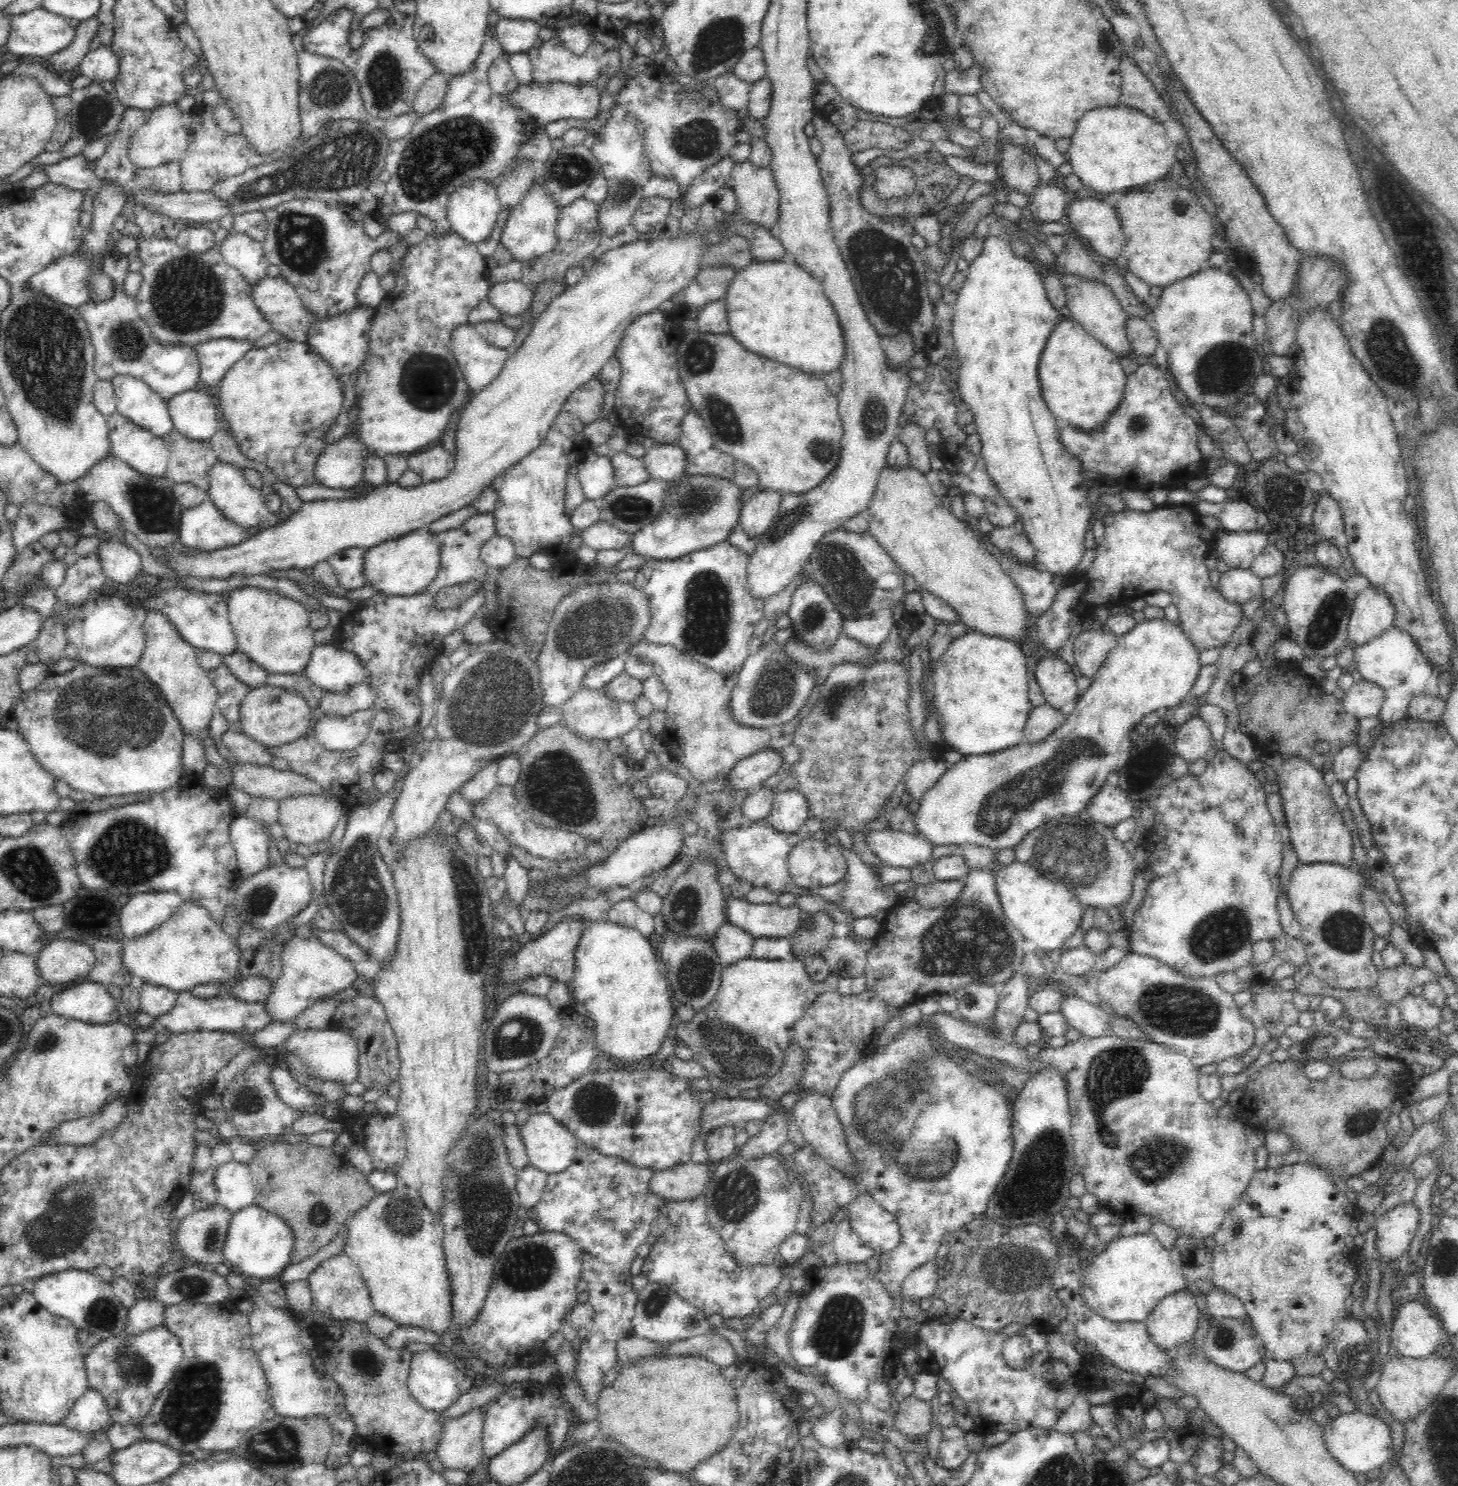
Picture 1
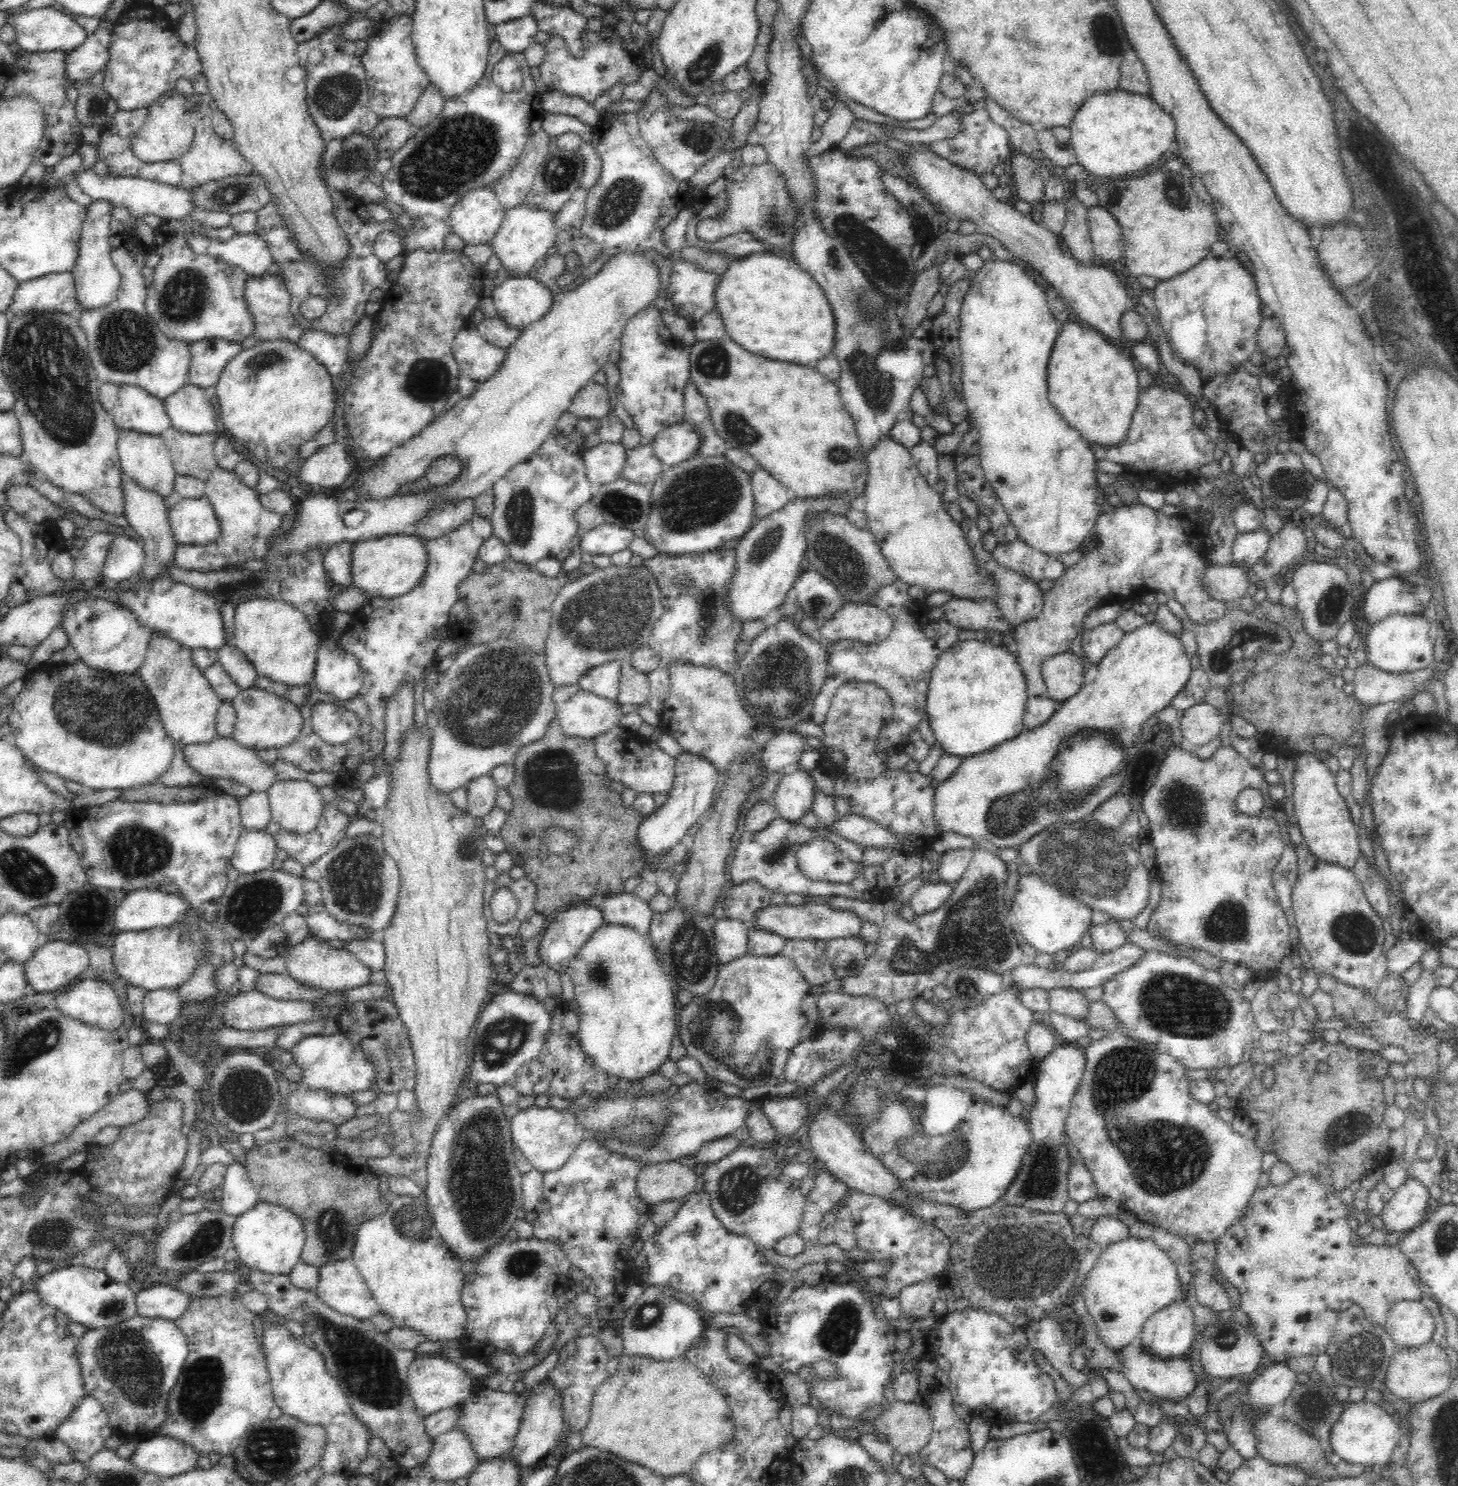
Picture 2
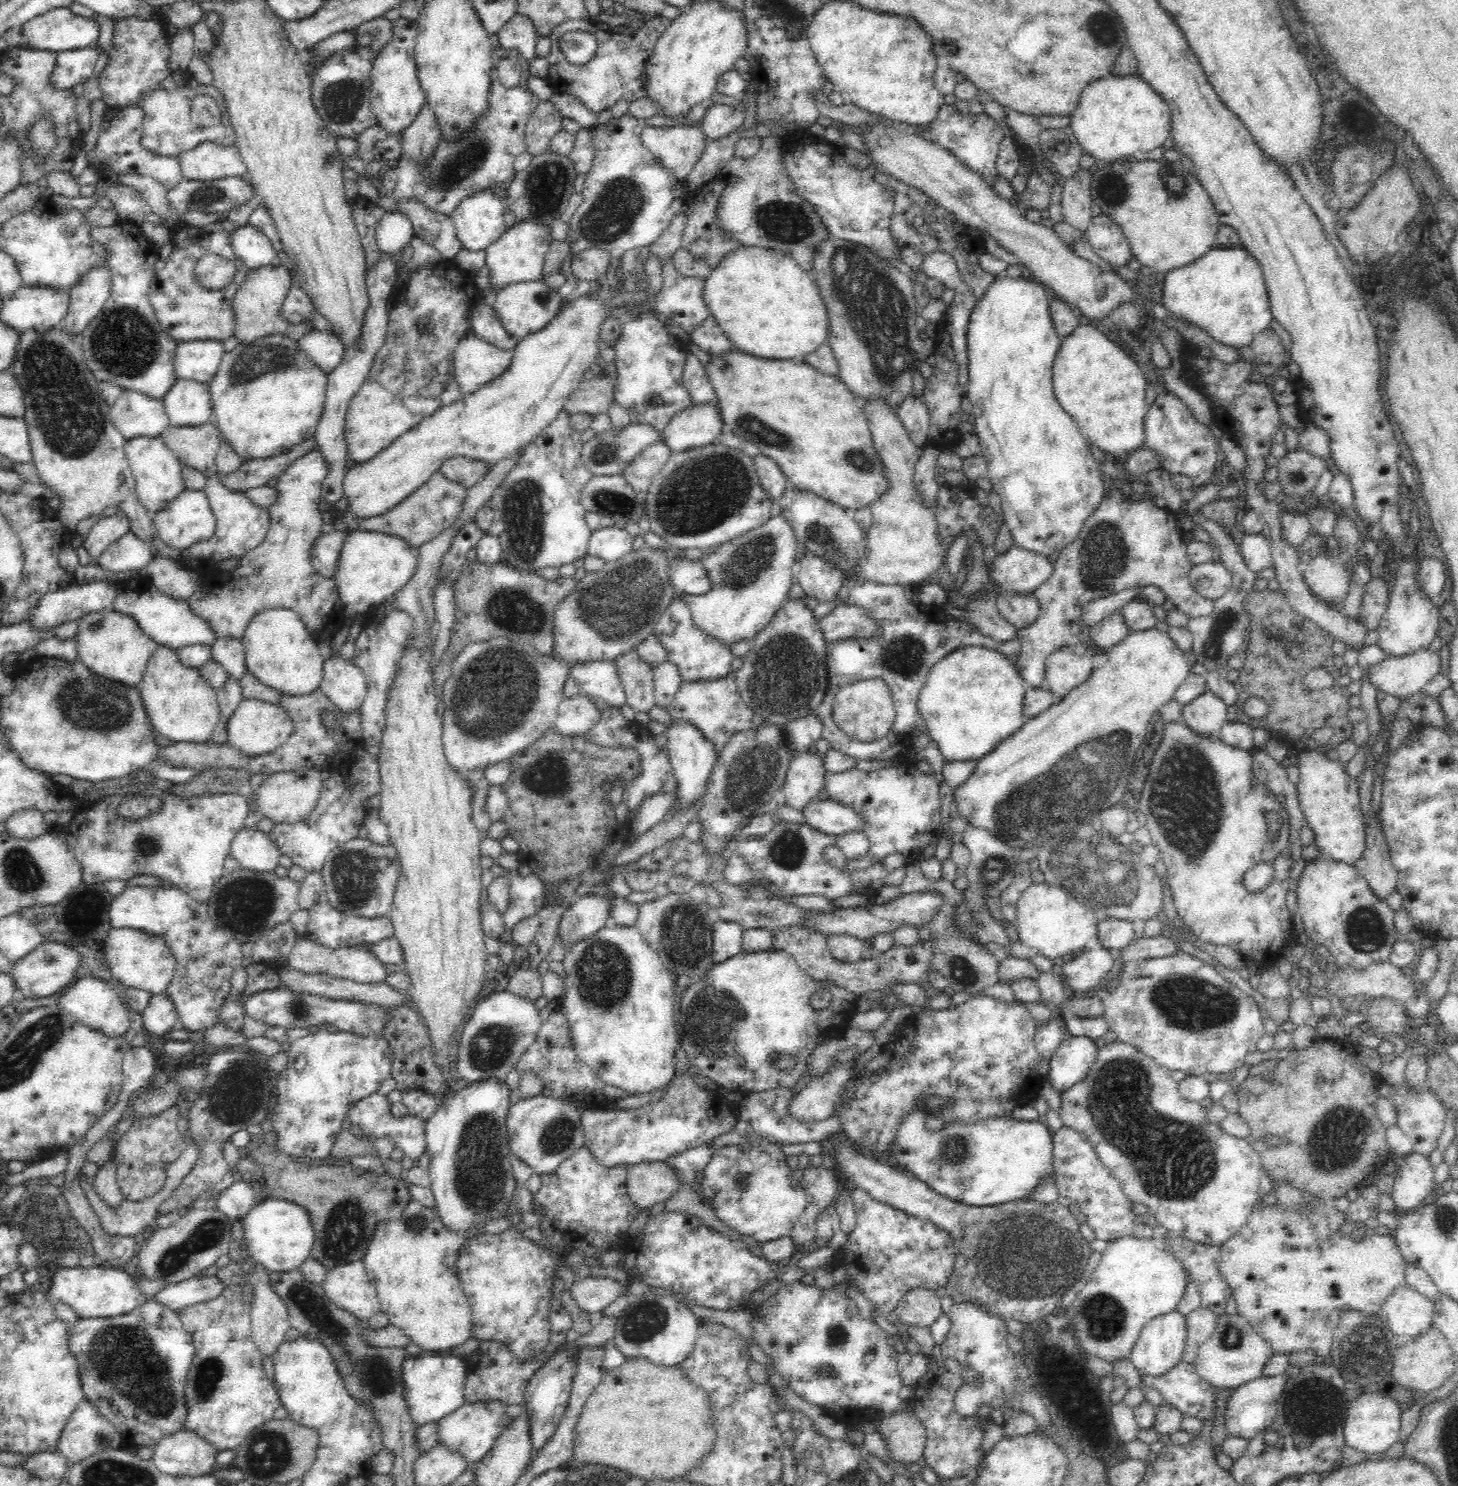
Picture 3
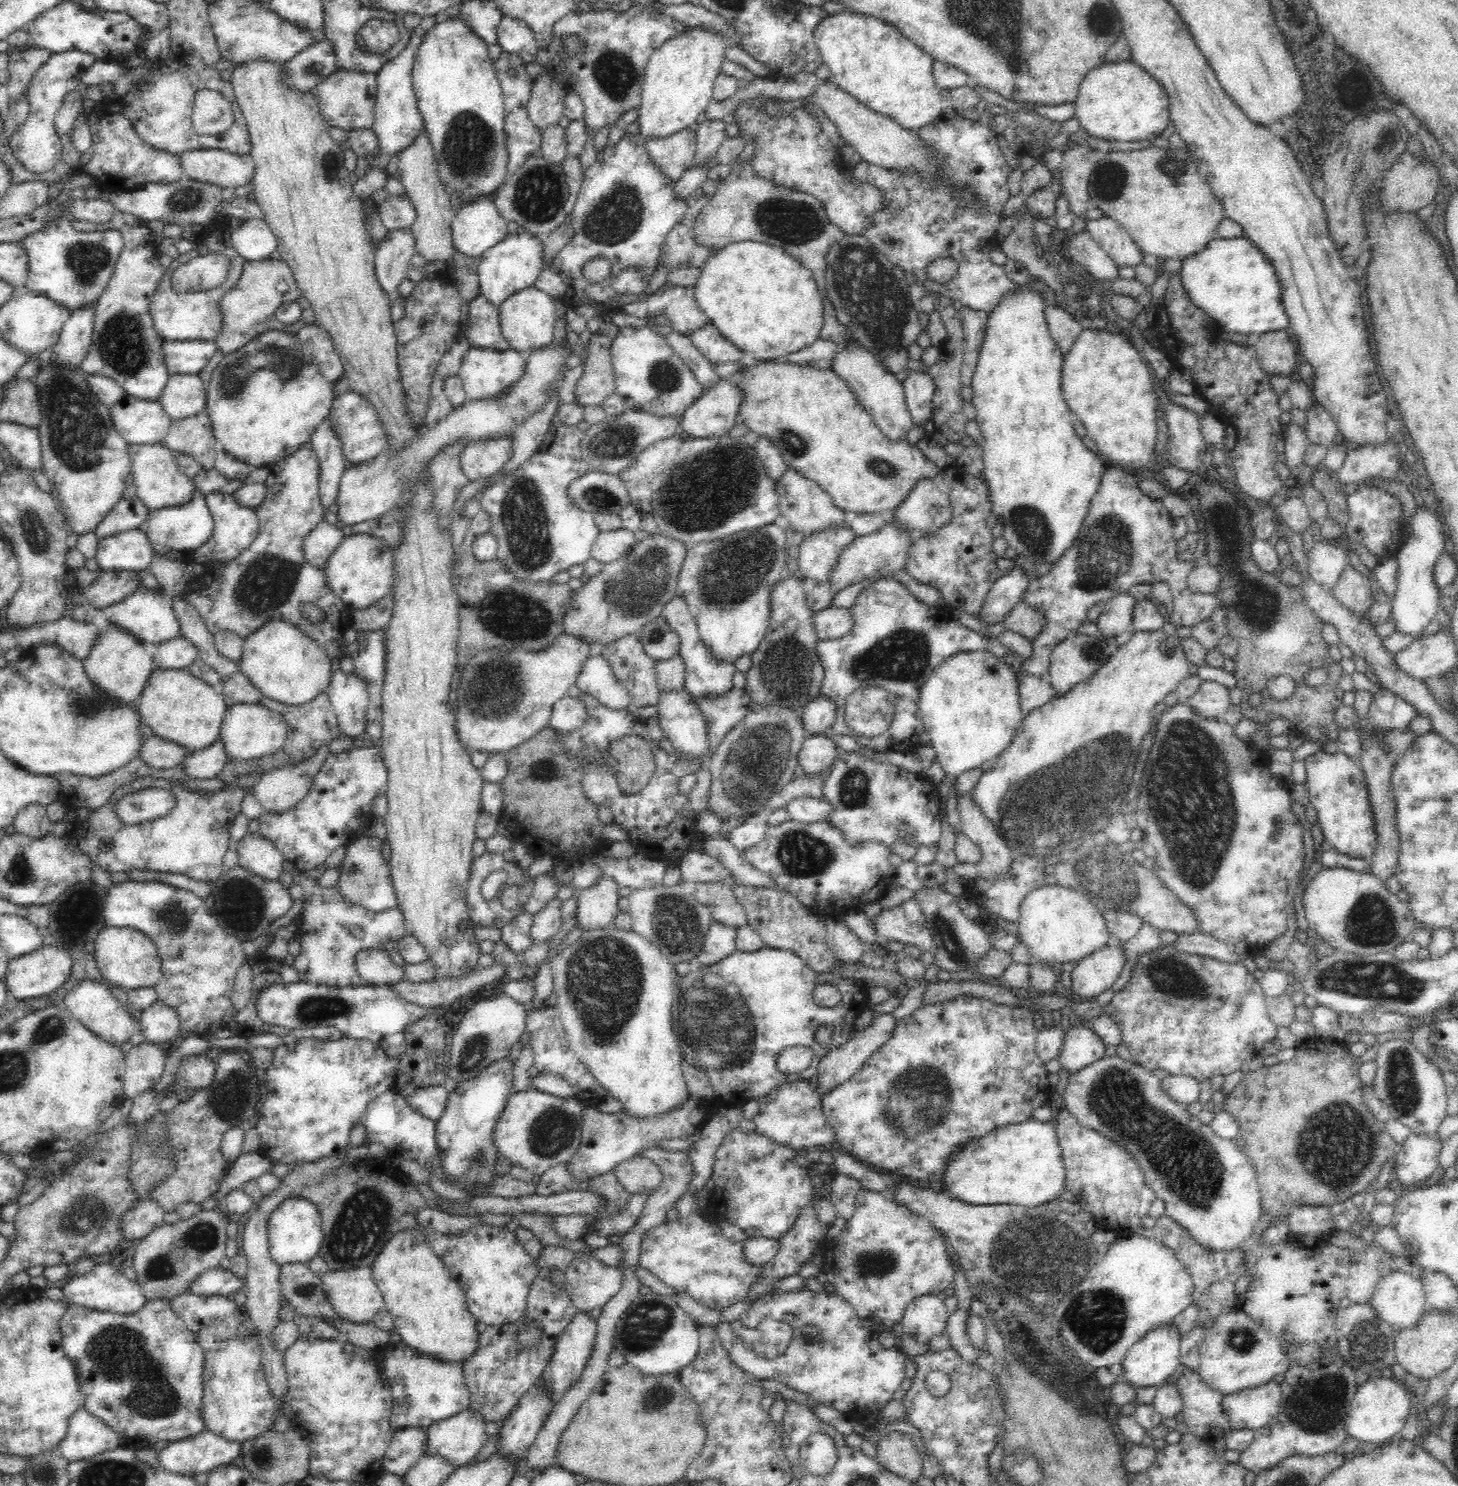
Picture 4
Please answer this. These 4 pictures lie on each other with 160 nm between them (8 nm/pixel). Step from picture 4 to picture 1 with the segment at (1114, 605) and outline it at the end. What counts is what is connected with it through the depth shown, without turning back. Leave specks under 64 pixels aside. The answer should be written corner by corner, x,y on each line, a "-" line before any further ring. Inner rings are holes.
1107,621
1102,622
1102,626
1096,630
1082,630
1073,642
1073,654
1079,672
1093,678
1102,661
1116,646
1116,640
1117,635
1108,628

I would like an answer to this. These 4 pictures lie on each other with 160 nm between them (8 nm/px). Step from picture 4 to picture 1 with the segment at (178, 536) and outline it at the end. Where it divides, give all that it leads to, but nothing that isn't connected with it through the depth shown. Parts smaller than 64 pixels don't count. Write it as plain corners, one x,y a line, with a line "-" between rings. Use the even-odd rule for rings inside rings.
210,498
180,511
179,539
187,547
213,551
250,538
242,528
226,520

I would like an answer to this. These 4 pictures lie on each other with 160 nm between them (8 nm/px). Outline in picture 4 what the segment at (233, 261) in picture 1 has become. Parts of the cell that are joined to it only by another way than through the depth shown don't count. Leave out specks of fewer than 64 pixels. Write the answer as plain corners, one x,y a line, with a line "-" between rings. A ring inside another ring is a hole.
264,217
249,218
240,226
231,228
231,241
246,260
268,259
278,248
278,237

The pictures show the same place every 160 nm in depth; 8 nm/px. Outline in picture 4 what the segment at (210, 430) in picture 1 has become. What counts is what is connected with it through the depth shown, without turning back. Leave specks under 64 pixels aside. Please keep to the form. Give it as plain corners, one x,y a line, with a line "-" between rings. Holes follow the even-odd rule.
199,374
169,375
159,402
173,420
195,415
205,410
207,390

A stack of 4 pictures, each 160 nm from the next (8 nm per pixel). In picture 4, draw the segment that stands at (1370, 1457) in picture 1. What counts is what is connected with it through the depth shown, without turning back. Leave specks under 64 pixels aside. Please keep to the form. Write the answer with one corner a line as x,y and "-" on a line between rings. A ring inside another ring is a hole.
1368,1378
1357,1387
1346,1418
1346,1431
1361,1443
1382,1444
1399,1436
1410,1413
1410,1394
1404,1384
1394,1378

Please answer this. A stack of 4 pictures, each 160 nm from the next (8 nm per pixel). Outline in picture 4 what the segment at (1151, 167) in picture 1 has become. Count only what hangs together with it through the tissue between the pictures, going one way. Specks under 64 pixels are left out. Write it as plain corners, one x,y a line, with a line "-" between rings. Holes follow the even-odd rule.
1132,58
1105,61
1091,68
1080,83
1074,102
1081,129
1110,141
1150,140
1171,128
1170,97
1164,85

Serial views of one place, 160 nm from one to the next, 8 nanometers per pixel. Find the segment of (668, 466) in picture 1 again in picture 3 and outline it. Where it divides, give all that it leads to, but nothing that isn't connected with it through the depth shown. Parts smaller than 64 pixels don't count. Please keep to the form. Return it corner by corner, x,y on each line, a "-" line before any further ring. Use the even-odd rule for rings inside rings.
706,402
693,404
675,414
662,429
662,439
672,452
684,452
689,448
714,443
722,434
720,404

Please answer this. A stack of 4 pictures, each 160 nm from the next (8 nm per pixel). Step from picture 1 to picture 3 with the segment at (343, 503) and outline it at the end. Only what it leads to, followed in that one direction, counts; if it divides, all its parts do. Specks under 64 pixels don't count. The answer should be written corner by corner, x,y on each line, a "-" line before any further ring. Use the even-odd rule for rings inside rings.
600,290
596,296
586,294
580,296
574,302
563,302
561,308
552,320
551,324
541,332
532,334
513,349
514,359
511,368
498,376
491,383
481,387
474,393
466,393
463,398
449,406
442,406
432,416
427,416
411,428
403,432
384,451
381,451
374,459
356,464
348,470
343,480
343,496
348,500
348,507
344,518
354,520
382,516
392,510
396,504
400,504
404,498
408,498
417,488
420,488
429,477
439,470
446,460
454,456
471,457
474,460
488,460
493,466
496,462
512,456
514,452
526,448
528,443
565,407
565,403
574,390
583,381
583,375
591,366
597,364
598,343
601,326
609,318
609,306
605,306
605,300
612,294
621,295
621,292
613,290

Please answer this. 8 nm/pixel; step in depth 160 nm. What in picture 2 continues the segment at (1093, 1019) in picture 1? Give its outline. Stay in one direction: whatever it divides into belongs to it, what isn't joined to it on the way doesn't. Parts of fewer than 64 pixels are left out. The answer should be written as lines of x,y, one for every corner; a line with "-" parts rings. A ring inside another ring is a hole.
1055,986
1049,988
1047,993
1050,1011
1067,1017
1085,1018
1089,1001
1083,990

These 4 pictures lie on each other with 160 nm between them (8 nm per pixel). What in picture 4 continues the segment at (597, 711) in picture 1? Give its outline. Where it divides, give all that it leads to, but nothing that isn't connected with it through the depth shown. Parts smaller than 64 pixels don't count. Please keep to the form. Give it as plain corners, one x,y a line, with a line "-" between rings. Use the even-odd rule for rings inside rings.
566,694
553,704
547,726
556,732
570,732
586,720
586,715
584,703

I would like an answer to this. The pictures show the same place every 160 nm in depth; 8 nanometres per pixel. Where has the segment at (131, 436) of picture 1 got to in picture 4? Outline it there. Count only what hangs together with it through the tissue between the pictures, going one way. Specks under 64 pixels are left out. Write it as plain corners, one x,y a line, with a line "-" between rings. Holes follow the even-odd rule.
164,443
158,444
130,444
128,446
132,462
134,486
136,486
136,495
140,500
148,505
148,509
155,511
164,508
174,508
176,506
184,507
194,498
196,485
193,480
180,472
172,451
164,446

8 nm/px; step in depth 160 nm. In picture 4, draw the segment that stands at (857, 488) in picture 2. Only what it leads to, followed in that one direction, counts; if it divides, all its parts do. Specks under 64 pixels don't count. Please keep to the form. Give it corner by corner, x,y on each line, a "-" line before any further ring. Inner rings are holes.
794,364
746,366
735,376
745,393
745,400
736,421
744,422
759,435
772,439
787,467
796,468
804,477
816,481
830,495
833,503
844,512
883,514
889,516
907,499
922,479
933,479
940,470
916,444
898,437
890,439
872,420
867,408
856,399
848,386
832,370
819,370

